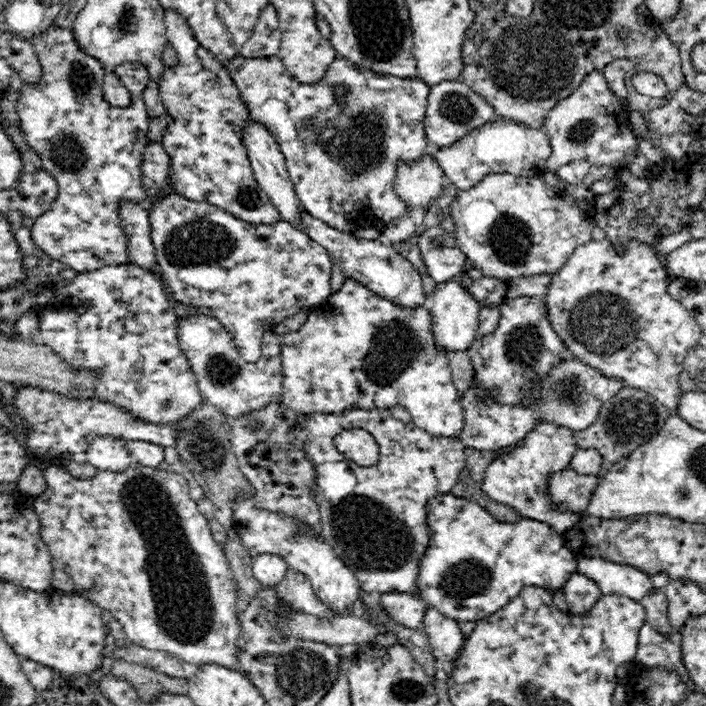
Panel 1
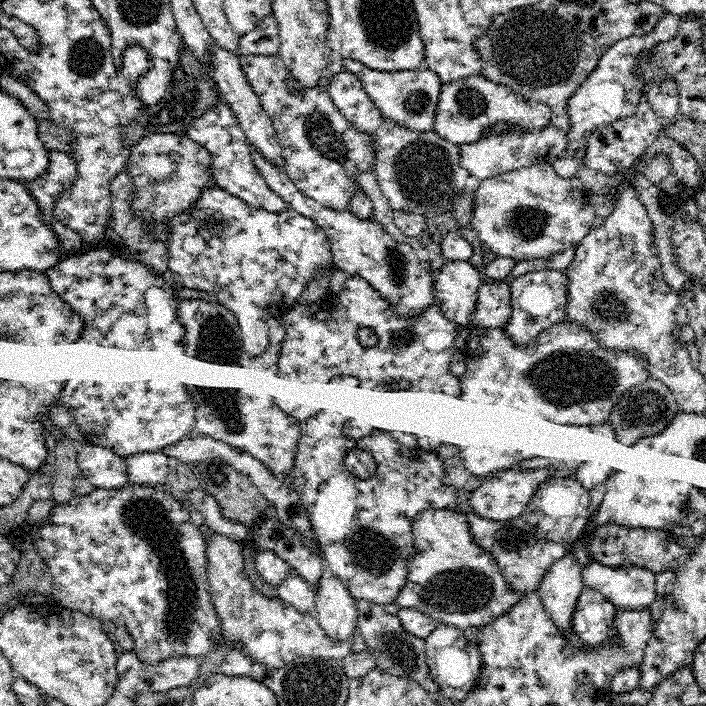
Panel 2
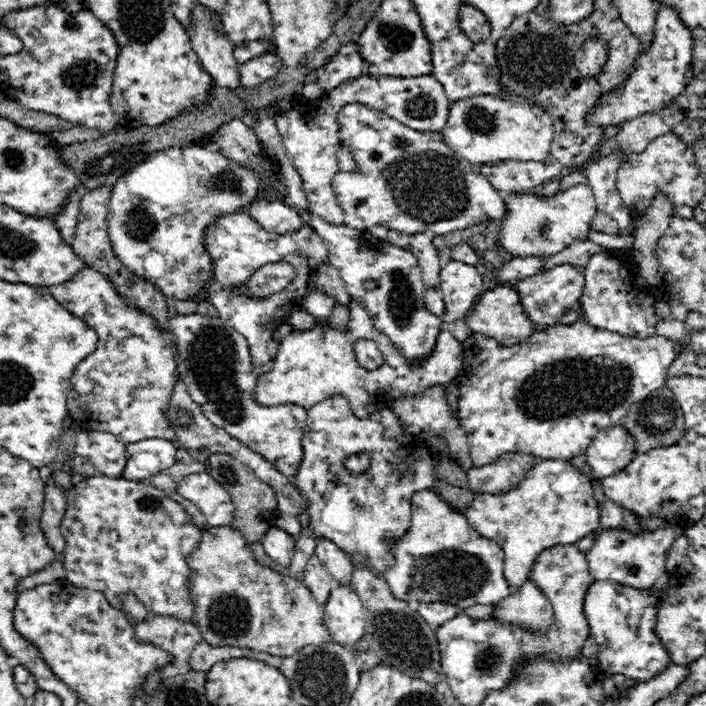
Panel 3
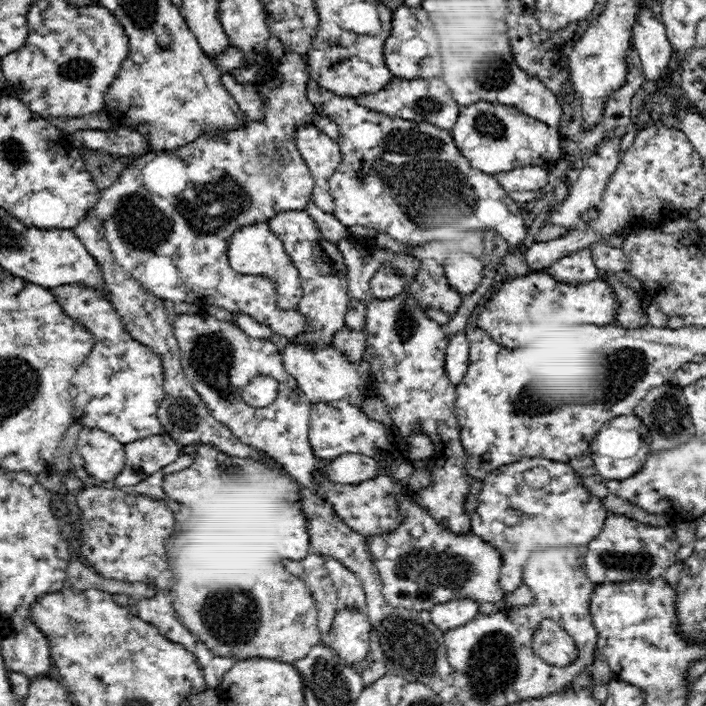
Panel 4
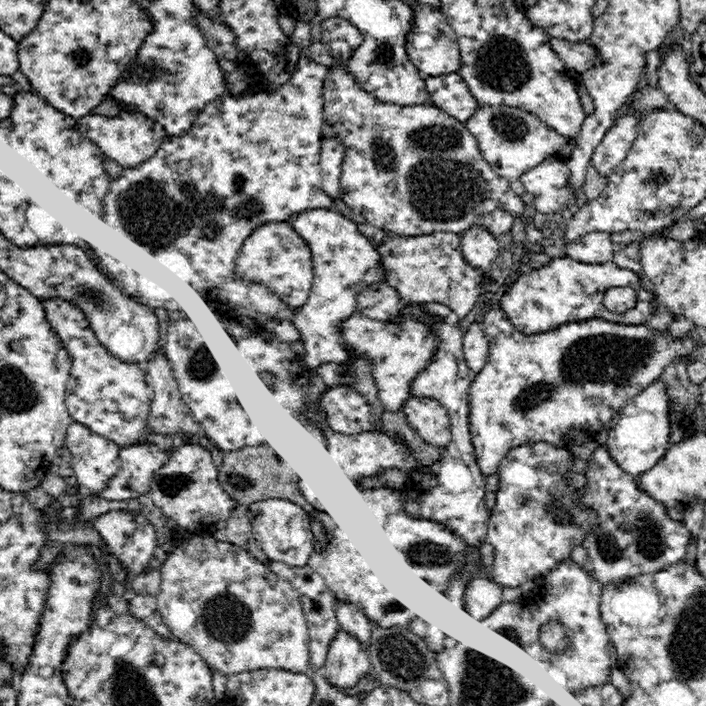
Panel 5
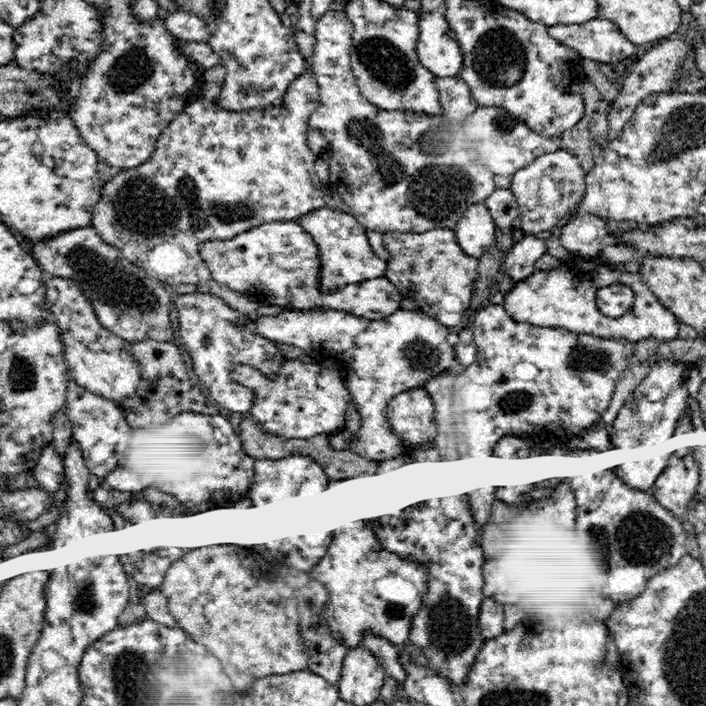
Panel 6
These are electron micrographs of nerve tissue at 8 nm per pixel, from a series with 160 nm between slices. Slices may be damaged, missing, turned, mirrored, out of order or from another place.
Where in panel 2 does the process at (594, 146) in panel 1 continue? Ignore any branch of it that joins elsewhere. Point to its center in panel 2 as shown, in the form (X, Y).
(614, 94)

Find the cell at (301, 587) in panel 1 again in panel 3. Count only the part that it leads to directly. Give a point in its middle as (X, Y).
(364, 514)

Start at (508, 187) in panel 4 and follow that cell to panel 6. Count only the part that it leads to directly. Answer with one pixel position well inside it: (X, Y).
(549, 189)

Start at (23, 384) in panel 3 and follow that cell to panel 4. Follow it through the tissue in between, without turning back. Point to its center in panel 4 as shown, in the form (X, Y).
(14, 404)

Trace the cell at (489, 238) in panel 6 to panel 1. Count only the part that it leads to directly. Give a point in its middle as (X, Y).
(455, 312)

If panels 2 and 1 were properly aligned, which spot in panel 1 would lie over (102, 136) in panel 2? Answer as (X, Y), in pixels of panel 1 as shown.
(99, 156)

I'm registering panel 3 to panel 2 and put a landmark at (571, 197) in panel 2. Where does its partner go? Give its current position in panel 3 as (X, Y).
(569, 209)

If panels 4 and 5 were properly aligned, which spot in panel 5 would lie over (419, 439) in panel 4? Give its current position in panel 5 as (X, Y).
(432, 426)

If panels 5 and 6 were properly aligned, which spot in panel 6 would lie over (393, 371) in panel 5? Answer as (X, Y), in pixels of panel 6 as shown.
(379, 368)

